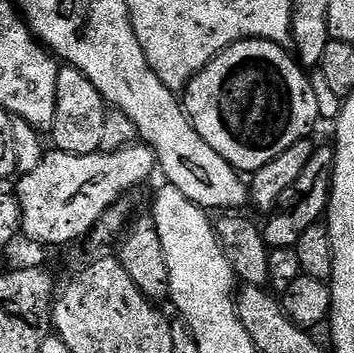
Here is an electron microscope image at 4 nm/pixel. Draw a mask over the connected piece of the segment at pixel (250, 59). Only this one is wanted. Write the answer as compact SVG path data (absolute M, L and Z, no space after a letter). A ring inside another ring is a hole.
M243 38L211 58L182 91L184 113L192 121L198 136L202 136L202 140L206 140L206 144L210 144L210 148L214 148L214 152L238 172L255 172L270 164L282 156L290 144L298 144L309 137L313 133L312 125L321 121L311 77L305 67L286 51L283 45L265 38Z

